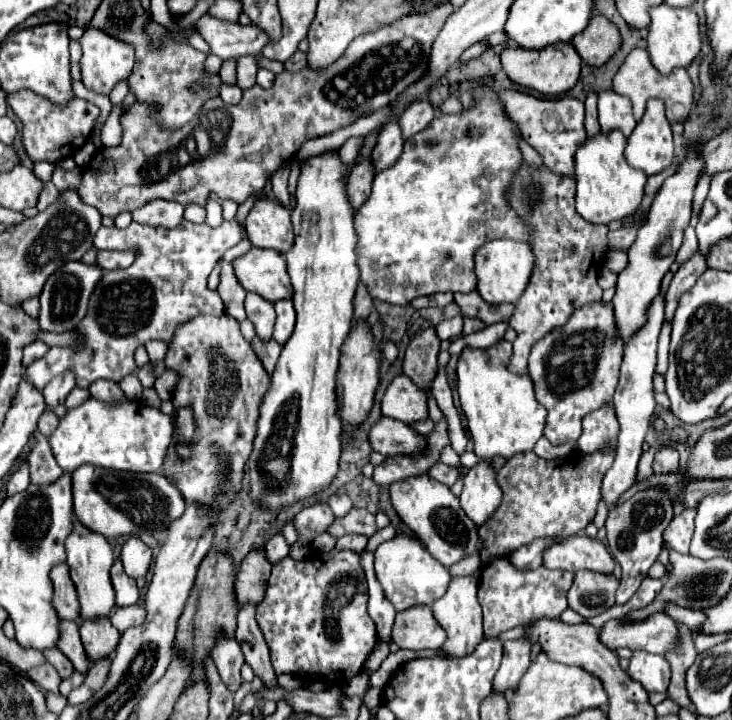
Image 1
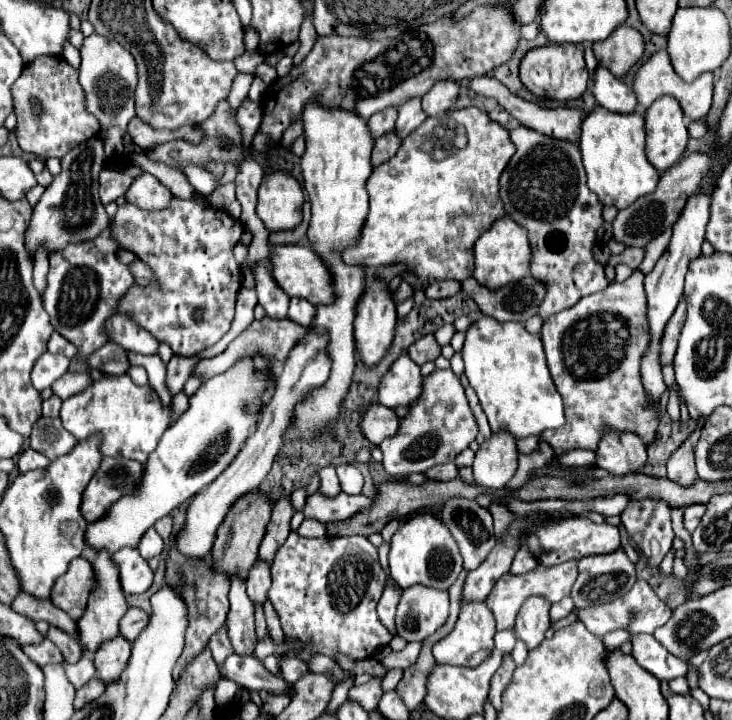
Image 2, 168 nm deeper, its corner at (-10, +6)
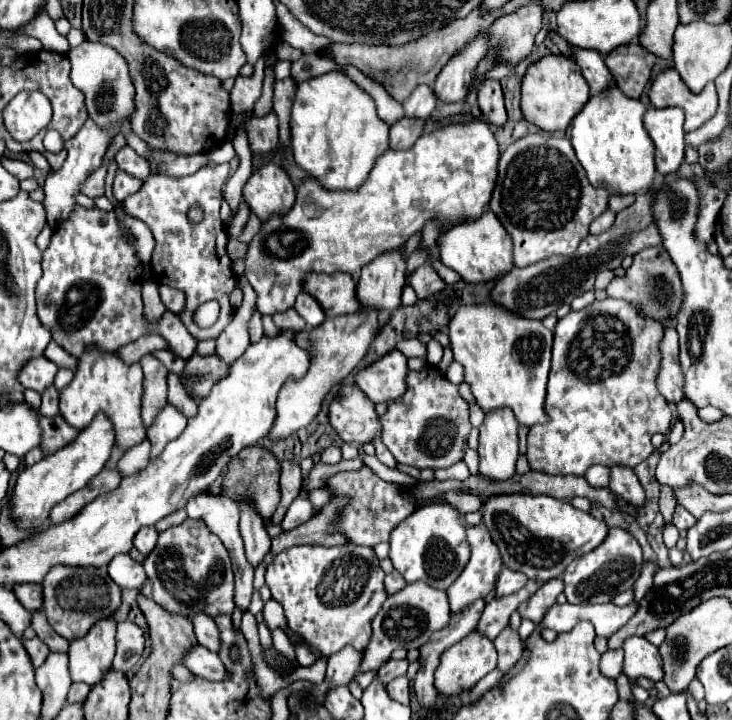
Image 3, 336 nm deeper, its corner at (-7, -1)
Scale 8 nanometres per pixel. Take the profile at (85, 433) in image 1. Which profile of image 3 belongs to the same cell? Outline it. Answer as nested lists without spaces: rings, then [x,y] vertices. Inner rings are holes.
[[[86,347],[78,359],[78,367],[72,383],[60,391],[60,415],[76,429],[88,427],[98,411],[104,411],[116,429],[116,445],[124,451],[146,439],[146,429],[140,419],[142,409],[142,367],[138,363],[126,365],[118,353],[102,351],[100,347]]]

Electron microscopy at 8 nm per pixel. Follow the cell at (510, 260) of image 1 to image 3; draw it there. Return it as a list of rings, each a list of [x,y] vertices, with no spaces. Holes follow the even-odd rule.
[[[490,209],[484,211],[484,215],[480,215],[480,219],[462,221],[462,223],[444,227],[440,237],[436,239],[436,245],[440,249],[440,261],[446,267],[454,269],[462,279],[466,279],[470,283],[492,281],[496,277],[506,275],[514,267],[512,239]]]

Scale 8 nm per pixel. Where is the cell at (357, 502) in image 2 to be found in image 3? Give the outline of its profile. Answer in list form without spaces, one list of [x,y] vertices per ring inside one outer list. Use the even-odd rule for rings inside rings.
[[[298,497],[298,499],[294,499],[294,503],[290,505],[290,509],[286,511],[286,517],[282,519],[280,525],[282,525],[284,531],[290,531],[290,529],[298,527],[300,523],[306,523],[312,515],[314,515],[314,511],[312,511],[310,501],[308,501],[306,497]]]

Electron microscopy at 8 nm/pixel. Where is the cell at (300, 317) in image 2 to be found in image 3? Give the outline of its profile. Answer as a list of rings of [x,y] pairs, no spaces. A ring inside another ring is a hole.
[[[300,293],[298,297],[296,297],[296,303],[294,303],[294,309],[306,319],[306,323],[308,323],[308,327],[316,327],[316,325],[320,325],[322,321],[324,321],[324,317],[322,317],[322,307],[318,305],[318,301],[310,295],[310,293]]]

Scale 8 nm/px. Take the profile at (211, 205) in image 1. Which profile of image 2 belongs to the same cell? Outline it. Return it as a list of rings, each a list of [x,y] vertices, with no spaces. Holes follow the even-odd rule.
[[[187,166],[183,172],[185,172],[187,180],[195,186],[195,190],[199,190],[205,196],[213,194],[221,186],[221,182],[215,180],[215,176],[211,176],[211,172],[203,172],[203,170],[195,168],[195,166]]]

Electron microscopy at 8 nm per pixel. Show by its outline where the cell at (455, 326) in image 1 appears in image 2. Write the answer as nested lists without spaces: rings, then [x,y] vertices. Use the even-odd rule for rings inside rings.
[[[445,324],[443,328],[439,328],[439,330],[435,332],[435,338],[437,338],[437,342],[439,342],[441,346],[445,346],[445,344],[451,342],[453,334],[455,334],[455,326],[453,326],[453,324]]]

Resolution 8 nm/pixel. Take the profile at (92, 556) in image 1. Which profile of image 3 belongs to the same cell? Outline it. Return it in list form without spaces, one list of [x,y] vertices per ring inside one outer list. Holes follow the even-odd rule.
[[[110,619],[98,621],[86,637],[70,643],[70,675],[76,683],[94,687],[112,669],[116,623]]]

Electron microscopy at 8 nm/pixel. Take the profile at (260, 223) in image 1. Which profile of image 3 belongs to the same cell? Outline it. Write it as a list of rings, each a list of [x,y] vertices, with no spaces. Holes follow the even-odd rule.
[[[266,161],[252,173],[242,195],[260,221],[266,221],[272,213],[286,213],[294,205],[296,189],[278,163]]]

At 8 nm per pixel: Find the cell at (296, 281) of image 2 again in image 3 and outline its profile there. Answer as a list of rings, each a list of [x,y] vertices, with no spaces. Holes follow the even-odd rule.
[[[342,271],[332,275],[308,275],[304,291],[316,297],[328,317],[356,313],[362,307],[356,297],[354,275],[344,275]]]

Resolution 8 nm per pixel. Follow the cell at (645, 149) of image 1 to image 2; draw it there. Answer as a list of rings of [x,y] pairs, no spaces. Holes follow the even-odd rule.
[[[657,98],[645,110],[645,134],[645,154],[655,170],[663,172],[683,156],[689,134],[675,98]]]

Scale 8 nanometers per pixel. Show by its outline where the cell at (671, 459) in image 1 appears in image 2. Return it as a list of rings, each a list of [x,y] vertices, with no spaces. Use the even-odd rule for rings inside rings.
[[[698,418],[696,430],[690,437],[680,445],[667,462],[667,478],[681,484],[681,486],[689,486],[697,480],[697,472],[695,472],[694,444],[697,443],[701,429],[703,428],[703,418]]]

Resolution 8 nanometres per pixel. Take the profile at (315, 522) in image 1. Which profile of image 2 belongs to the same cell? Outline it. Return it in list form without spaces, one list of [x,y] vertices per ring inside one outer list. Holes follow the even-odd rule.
[[[335,466],[323,468],[323,470],[319,472],[319,478],[321,478],[319,494],[327,496],[327,498],[341,494],[341,486],[339,486],[339,480],[337,480],[337,474],[335,474]]]

